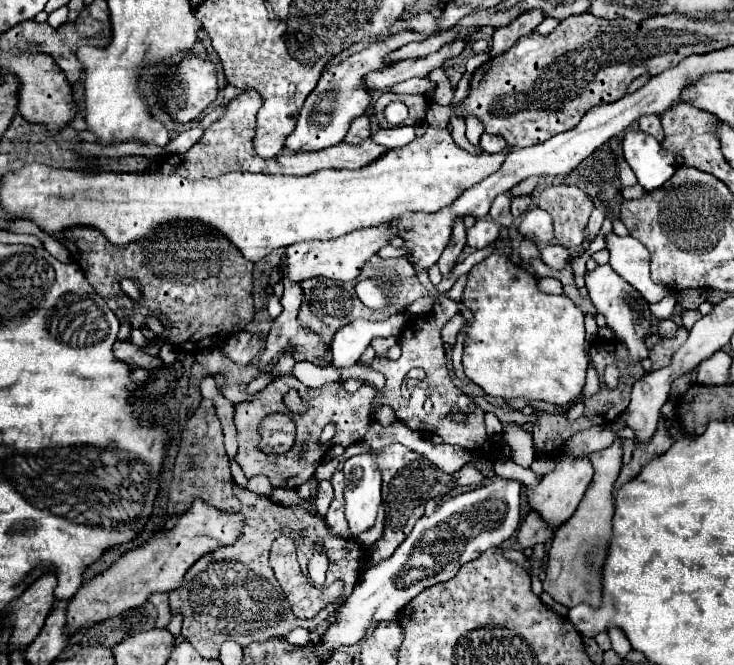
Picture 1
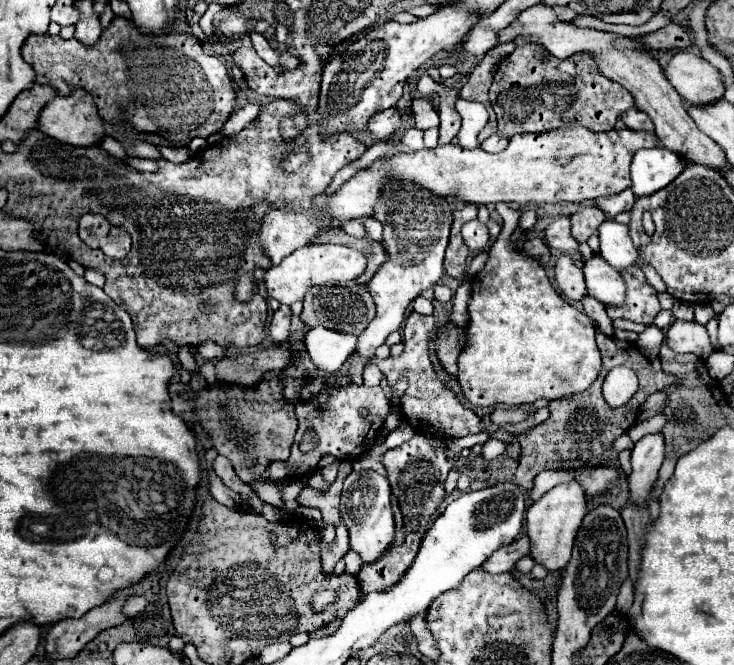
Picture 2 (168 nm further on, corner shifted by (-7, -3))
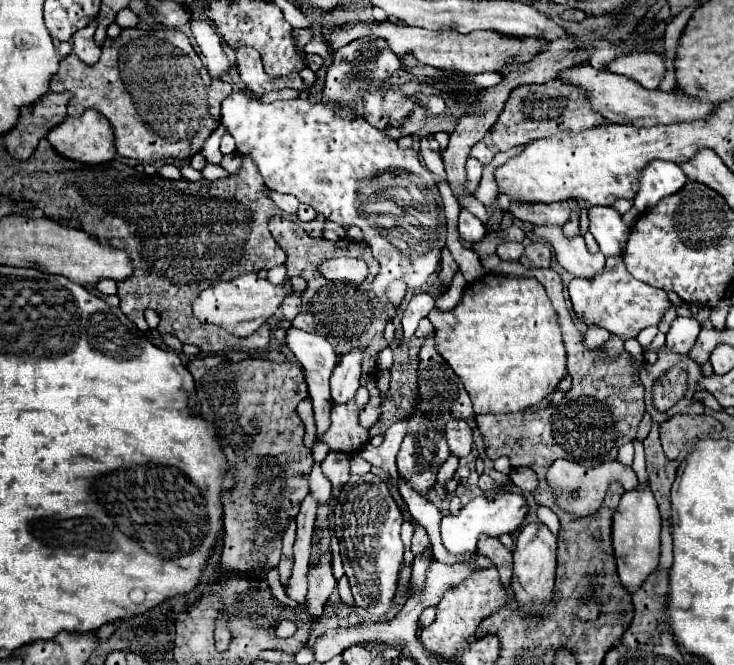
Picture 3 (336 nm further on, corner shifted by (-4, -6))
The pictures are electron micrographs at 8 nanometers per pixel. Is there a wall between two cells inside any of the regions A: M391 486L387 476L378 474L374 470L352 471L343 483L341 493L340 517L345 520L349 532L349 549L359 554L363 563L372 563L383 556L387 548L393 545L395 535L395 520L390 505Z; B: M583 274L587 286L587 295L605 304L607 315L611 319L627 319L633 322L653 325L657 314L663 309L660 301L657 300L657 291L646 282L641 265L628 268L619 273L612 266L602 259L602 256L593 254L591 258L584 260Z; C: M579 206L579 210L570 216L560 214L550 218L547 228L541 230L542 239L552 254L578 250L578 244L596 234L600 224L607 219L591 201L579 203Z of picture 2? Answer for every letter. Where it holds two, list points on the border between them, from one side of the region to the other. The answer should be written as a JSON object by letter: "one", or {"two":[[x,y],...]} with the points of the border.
{"A":"one","B":{"two":[[621,273],[626,289],[624,305],[608,305],[606,307]]},"C":{"two":[[567,216],[570,224],[569,232],[578,243]]}}

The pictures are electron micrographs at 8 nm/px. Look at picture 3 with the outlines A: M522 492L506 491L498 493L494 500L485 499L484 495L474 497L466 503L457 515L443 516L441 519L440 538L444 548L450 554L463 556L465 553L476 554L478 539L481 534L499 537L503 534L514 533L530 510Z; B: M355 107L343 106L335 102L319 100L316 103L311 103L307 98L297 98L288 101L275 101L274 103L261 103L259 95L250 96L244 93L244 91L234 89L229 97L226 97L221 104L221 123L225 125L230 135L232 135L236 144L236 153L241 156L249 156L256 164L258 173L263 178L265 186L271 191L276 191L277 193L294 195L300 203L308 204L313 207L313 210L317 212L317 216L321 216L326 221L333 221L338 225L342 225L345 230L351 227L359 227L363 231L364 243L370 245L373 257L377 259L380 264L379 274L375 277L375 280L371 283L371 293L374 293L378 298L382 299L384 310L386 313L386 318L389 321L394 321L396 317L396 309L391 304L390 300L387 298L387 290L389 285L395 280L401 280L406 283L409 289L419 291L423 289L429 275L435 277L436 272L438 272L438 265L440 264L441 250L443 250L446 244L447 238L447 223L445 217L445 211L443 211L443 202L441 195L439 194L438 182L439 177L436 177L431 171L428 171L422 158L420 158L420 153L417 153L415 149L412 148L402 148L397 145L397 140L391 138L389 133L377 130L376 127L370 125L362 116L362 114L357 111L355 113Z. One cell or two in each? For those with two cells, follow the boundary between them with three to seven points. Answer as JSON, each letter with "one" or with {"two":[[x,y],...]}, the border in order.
{"A":"one","B":"one"}

